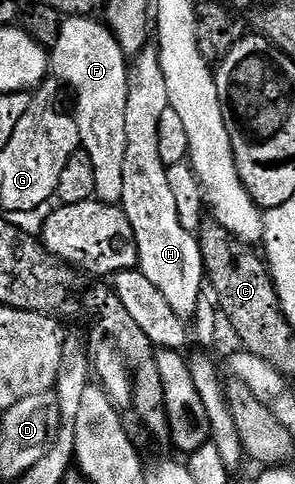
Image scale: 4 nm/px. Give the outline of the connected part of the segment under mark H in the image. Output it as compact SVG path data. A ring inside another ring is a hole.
M153 47L142 49L138 60L133 61L130 68L130 93L128 94L128 110L126 111L126 129L128 130L128 150L124 154L124 194L120 207L126 212L128 222L132 222L134 237L138 243L138 268L164 294L168 306L176 310L176 314L183 318L193 317L198 303L204 295L204 281L206 267L202 261L202 247L198 245L198 236L184 230L180 226L180 214L176 214L176 201L172 189L168 186L166 165L160 158L160 114L169 108L168 86L164 82L164 70L160 66L160 58Z

